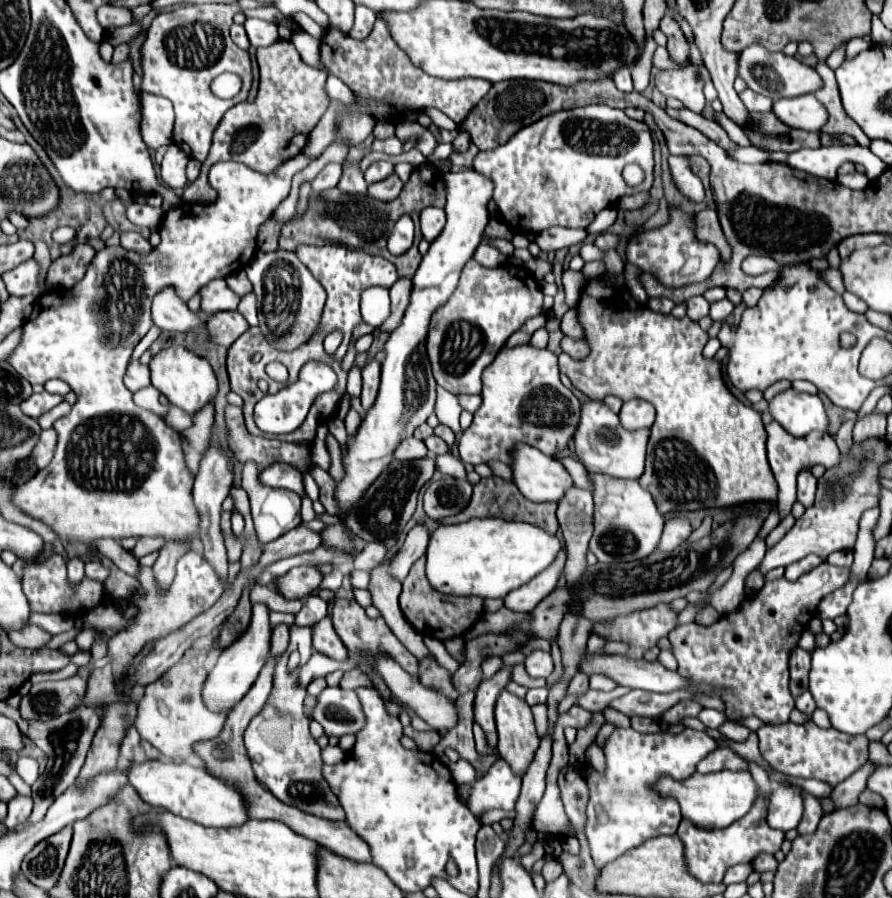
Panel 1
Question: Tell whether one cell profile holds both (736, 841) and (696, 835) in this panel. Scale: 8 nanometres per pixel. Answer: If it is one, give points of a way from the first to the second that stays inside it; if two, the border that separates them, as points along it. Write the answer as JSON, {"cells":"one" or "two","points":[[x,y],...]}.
{"cells":"one","points":[[716,840]]}

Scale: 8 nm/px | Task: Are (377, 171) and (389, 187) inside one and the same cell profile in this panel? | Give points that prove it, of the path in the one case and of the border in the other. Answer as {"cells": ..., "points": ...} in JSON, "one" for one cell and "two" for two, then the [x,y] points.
{"cells":"two","points":[[369,185],[375,184],[376,182],[380,182],[380,180],[384,180],[384,178],[388,178],[389,175],[393,175],[393,173],[395,173]]}

